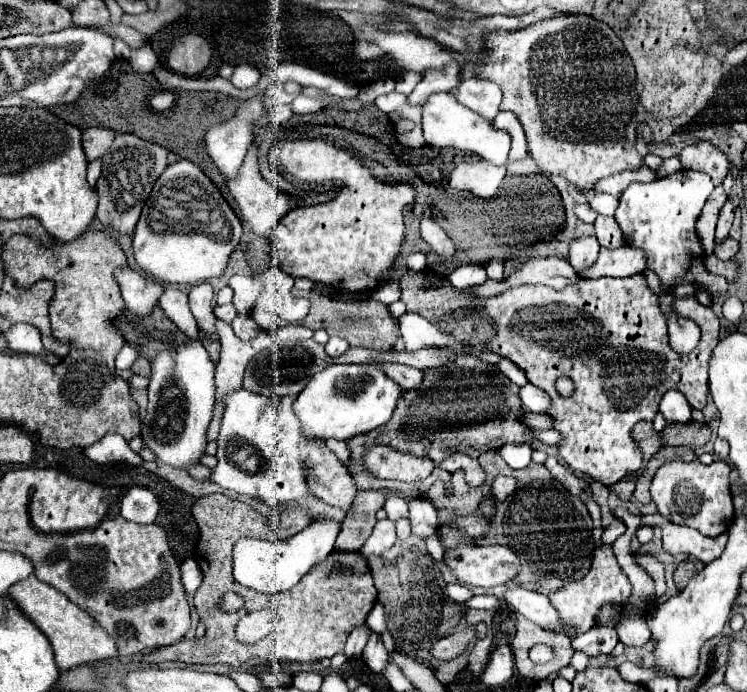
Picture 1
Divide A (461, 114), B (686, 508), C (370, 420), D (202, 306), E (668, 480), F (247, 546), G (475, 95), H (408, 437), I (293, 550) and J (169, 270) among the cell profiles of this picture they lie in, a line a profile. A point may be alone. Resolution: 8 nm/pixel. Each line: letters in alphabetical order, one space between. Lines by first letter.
A
B E
C
D
F I
G
H
J

